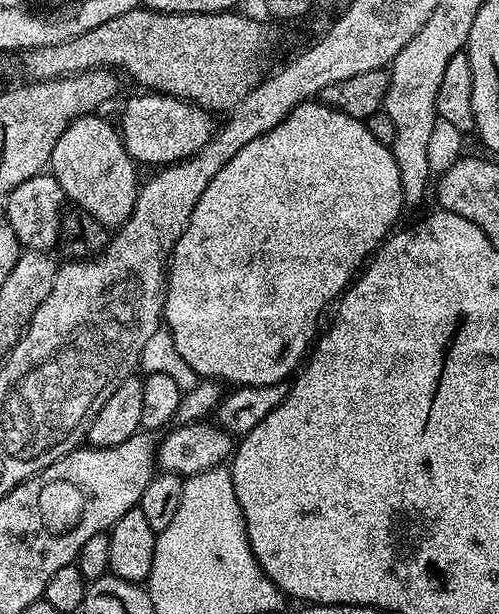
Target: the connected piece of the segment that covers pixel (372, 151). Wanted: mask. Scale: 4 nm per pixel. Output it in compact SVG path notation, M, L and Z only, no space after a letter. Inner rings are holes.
M322 102L299 104L276 128L253 138L253 142L237 150L237 154L233 154L233 158L225 162L221 170L217 170L213 182L205 186L205 194L197 198L197 206L193 206L193 214L181 238L177 238L177 246L171 252L167 270L167 297L163 303L163 320L165 327L173 334L173 343L177 345L181 358L185 358L187 368L195 371L196 377L222 382L224 385L227 383L227 386L245 388L282 384L288 378L294 377L317 339L317 333L320 331L319 319L322 318L327 303L331 299L332 303L343 295L364 261L378 249L396 227L395 219L398 218L399 211L404 211L404 208L401 174L397 174L397 162L390 147L377 142L377 138L369 134L364 121L339 112Z

